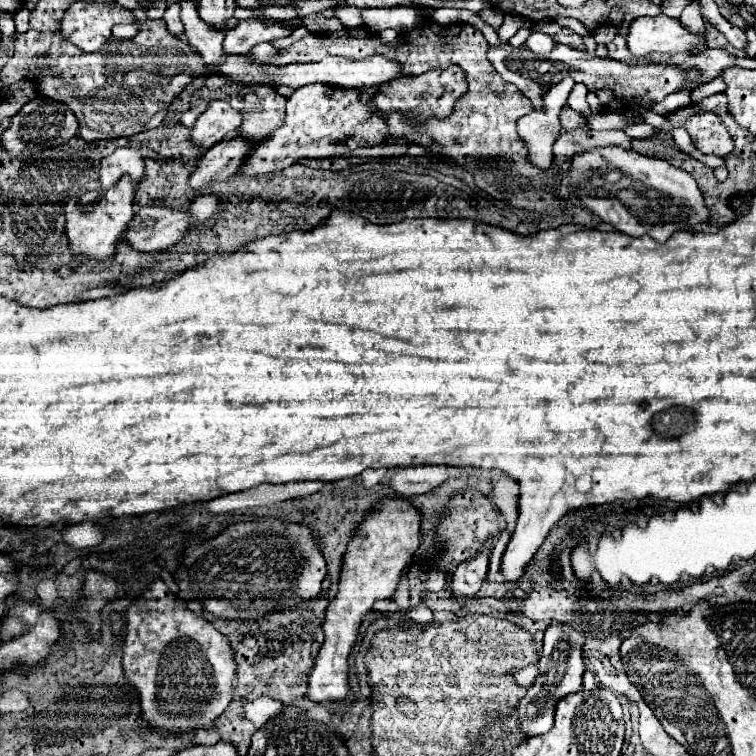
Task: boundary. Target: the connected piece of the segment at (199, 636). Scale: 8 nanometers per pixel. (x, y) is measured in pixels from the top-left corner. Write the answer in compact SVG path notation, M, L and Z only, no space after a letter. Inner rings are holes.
M156 579L148 591L144 591L142 599L136 599L126 611L128 619L128 635L124 643L124 671L130 683L140 693L140 709L142 719L152 727L160 727L170 733L196 729L200 719L216 719L230 703L232 683L236 675L234 653L230 649L228 639L214 629L204 617L192 613L184 603L178 601L178 595L168 589L162 579Z

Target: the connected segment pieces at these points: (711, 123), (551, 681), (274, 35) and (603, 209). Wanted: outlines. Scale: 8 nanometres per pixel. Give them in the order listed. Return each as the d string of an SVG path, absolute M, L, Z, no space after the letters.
M712 111L694 113L686 121L686 131L698 143L698 149L702 153L712 153L716 157L724 157L734 149L734 141L730 137L730 133L726 131L722 119L718 119L718 115Z
M560 623L560 625L550 625L546 629L544 649L542 649L542 657L538 661L540 675L538 675L536 683L528 689L526 697L518 705L518 721L520 721L522 731L528 737L542 735L542 733L550 731L550 727L554 725L554 709L556 709L558 699L582 689L582 675L586 669L582 663L584 641L586 641L586 637L570 625Z
M258 19L240 21L236 29L226 33L224 51L226 51L226 55L246 55L256 43L274 41L274 39L280 39L286 35L290 35L290 29L282 27L280 23L266 25Z
M596 147L574 155L570 167L572 169L566 175L584 205L604 223L610 223L630 237L650 235L654 241L664 243L672 233L696 231L700 229L698 225L708 223L710 219L696 179L664 159L646 157L622 147Z

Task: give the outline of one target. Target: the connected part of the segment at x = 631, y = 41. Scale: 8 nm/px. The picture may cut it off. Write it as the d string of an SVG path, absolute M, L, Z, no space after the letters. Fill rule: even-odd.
M658 15L658 17L638 17L630 23L626 35L626 47L634 57L644 57L648 53L684 53L698 43L698 37L688 33L678 19Z

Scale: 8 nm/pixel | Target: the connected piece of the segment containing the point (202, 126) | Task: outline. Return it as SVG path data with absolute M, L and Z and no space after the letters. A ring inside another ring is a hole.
M212 101L208 111L192 127L192 139L204 151L234 133L242 125L242 115L226 101Z

